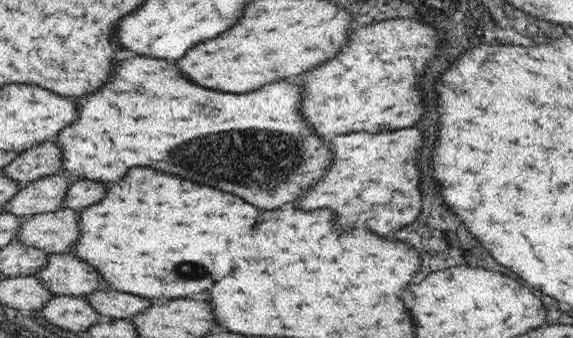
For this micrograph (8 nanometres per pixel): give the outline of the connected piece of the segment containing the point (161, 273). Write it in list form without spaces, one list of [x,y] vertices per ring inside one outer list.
[[[131,168],[119,184],[111,184],[105,198],[78,211],[80,235],[71,254],[91,265],[100,274],[107,289],[138,297],[175,299],[205,292],[217,278],[219,270],[229,272],[235,258],[245,258],[241,236],[251,236],[251,226],[259,212],[255,206],[241,202],[237,196],[187,182],[159,170]]]

